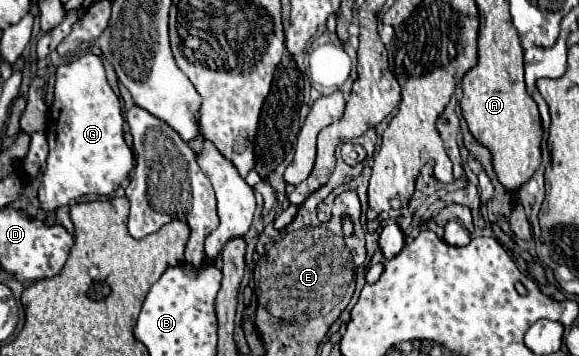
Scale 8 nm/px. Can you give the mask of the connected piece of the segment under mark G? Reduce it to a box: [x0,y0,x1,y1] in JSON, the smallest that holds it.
[38,53,134,211]

